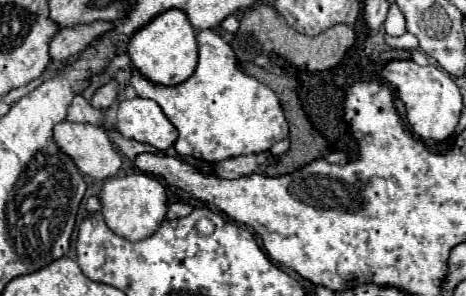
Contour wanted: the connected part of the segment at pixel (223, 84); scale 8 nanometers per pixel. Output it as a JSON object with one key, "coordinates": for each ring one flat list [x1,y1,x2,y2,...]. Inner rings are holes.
{"coordinates":[[213,29,199,31,197,45,197,69,179,85,159,85,143,77,137,69,131,71,131,85,137,95,153,99,179,129,179,139,175,141,177,155,217,163,237,155,269,151,273,143,285,139,289,127,277,95,239,69,231,45]]}

